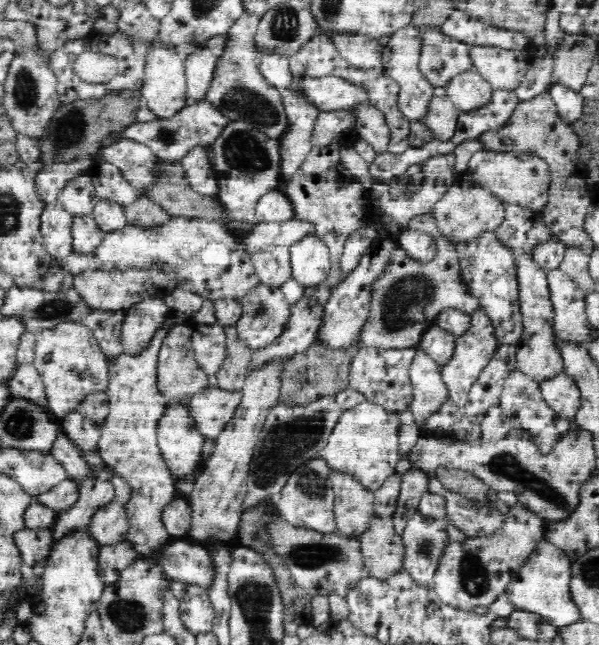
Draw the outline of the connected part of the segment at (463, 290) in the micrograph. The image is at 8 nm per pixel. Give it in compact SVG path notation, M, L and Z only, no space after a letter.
M418 220L418 228L430 228L430 237L436 236L434 247L436 248L436 258L432 262L422 263L416 262L408 256L405 252L398 248L394 254L394 262L390 266L390 270L382 276L382 280L374 286L374 298L372 300L372 312L369 312L368 324L364 326L362 331L362 340L368 346L380 346L383 349L404 349L408 347L418 347L418 338L421 334L436 321L437 314L443 308L458 308L458 310L467 312L469 315L481 310L479 300L468 290L465 281L460 274L460 262L458 262L457 247L450 244L447 240L442 238L438 229L434 228L434 221L430 220L430 224L426 224L426 220Z

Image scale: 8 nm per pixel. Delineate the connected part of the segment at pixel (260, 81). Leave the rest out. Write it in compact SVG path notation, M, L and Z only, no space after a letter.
M242 13L234 24L223 33L221 55L216 59L210 86L201 101L188 101L187 106L196 103L207 103L218 110L218 113L228 121L252 124L256 130L278 139L288 130L286 115L284 115L281 91L268 85L262 73L256 67L258 47L256 33L261 17Z

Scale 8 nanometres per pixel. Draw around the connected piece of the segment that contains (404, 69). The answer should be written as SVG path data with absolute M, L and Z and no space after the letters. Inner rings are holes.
M406 26L394 32L390 37L383 52L382 77L388 78L398 84L398 98L396 105L398 109L408 117L410 121L424 120L428 112L428 100L433 96L433 88L418 70L419 48L421 40L415 28Z

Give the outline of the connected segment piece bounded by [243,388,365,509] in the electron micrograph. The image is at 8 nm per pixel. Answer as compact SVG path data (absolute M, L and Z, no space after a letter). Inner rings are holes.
M348 388L336 395L322 397L307 404L286 406L280 402L278 406L274 406L268 414L268 420L264 424L252 462L249 464L243 507L252 508L275 499L295 468L309 458L320 456L342 412L364 401L365 398L359 392Z

